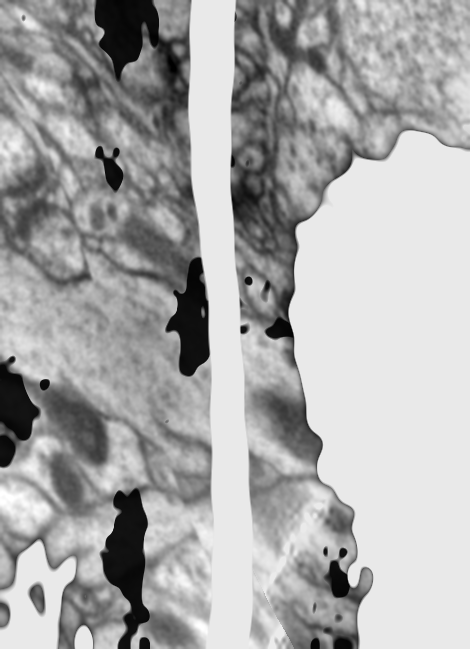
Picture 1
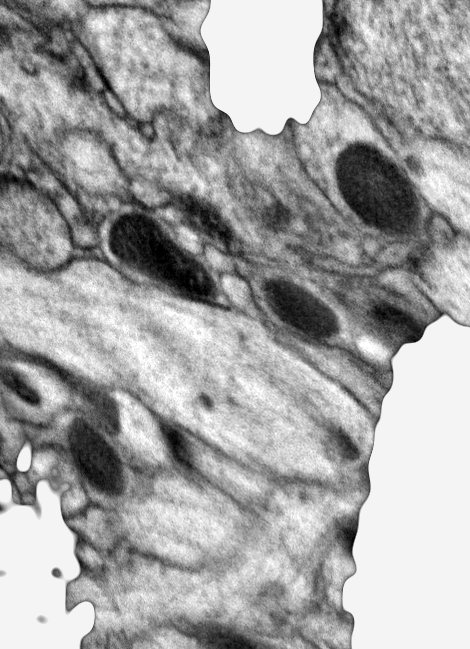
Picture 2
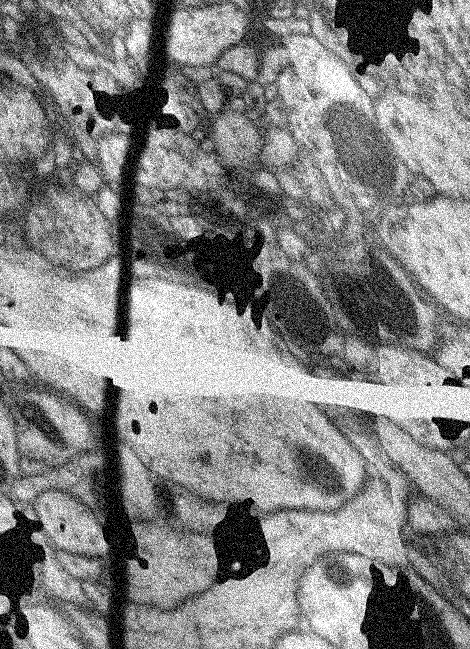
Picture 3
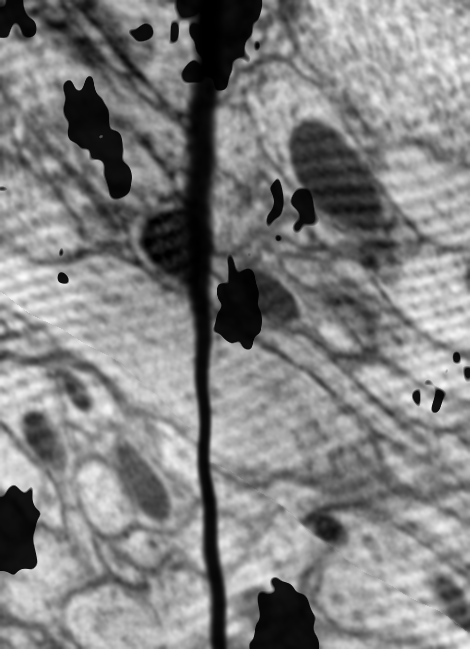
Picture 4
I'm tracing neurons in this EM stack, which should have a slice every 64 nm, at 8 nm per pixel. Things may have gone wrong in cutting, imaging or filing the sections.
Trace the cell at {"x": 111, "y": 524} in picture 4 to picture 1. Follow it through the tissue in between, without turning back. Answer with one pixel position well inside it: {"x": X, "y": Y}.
{"x": 26, "y": 513}

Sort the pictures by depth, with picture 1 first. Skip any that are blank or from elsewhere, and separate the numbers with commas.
1, 3, 2, 4

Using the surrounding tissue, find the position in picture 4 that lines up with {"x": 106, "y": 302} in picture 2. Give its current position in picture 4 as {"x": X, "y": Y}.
{"x": 129, "y": 303}

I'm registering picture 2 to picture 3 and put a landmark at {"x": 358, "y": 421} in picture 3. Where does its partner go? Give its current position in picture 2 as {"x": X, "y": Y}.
{"x": 374, "y": 389}

